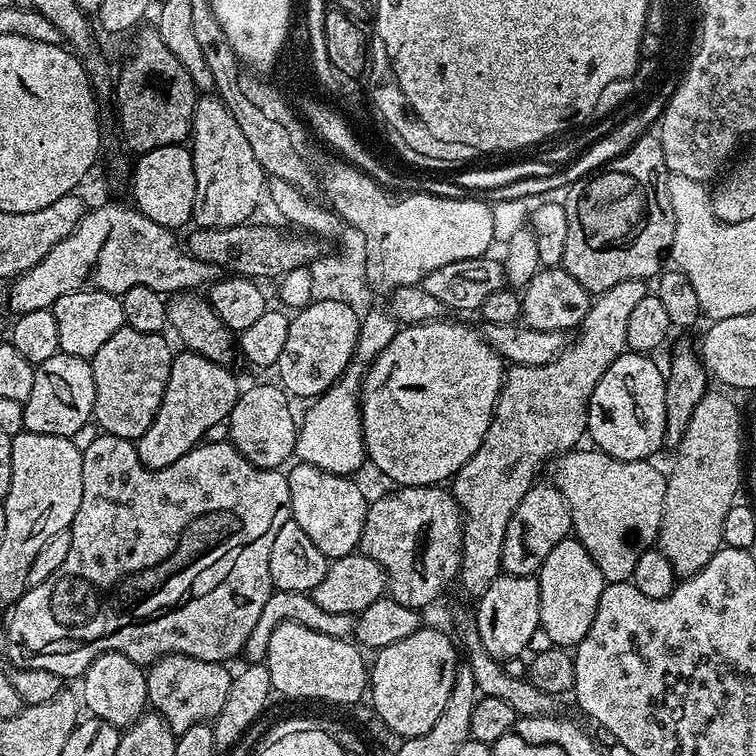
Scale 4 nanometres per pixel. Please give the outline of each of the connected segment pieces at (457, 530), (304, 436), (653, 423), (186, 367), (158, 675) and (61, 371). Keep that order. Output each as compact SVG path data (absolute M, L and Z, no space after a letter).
M418 486L417 488L397 487L395 490L388 492L379 500L369 503L368 513L366 514L366 522L362 526L362 538L360 539L359 551L365 556L369 556L374 562L378 562L382 566L382 570L388 575L387 595L391 596L394 602L402 602L402 606L410 606L417 610L425 610L436 599L439 598L440 592L444 592L448 588L448 583L455 581L460 574L460 563L464 561L462 552L462 538L464 537L464 517L460 511L460 507L456 505L451 491L444 486Z
M373 306L370 314L361 319L360 333L356 343L356 355L346 366L342 375L324 391L323 396L315 397L305 414L299 421L296 433L295 455L299 463L313 464L327 472L339 476L351 477L366 461L364 451L364 435L360 421L360 386L364 382L364 374L368 365L374 363L378 354L390 346L396 337L398 321L391 311Z
M625 350L614 362L610 362L610 370L602 374L598 386L594 386L594 394L588 403L588 430L587 435L597 449L619 460L648 460L659 450L665 447L666 441L666 390L665 373L652 361L651 355L643 352Z
M180 350L172 357L170 378L166 382L166 394L162 394L162 402L158 406L158 414L154 414L154 422L135 441L138 458L147 468L165 468L182 454L195 448L205 439L211 428L216 428L227 421L228 415L234 410L237 398L242 391L236 385L236 376L231 367L210 362L198 354Z
M182 654L164 656L156 660L147 669L148 677L148 703L160 717L170 726L170 730L177 734L190 730L195 724L202 724L215 720L226 702L226 694L230 691L230 682L233 673L227 672L224 664L202 662L198 658L190 658Z
M57 352L54 358L35 365L34 386L24 403L24 427L27 431L55 436L73 436L93 419L94 374L83 356Z

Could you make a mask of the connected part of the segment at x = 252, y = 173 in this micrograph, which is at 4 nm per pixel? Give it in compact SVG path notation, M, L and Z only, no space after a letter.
M204 94L196 101L190 137L196 197L192 220L198 228L229 228L249 223L266 192L264 167L254 158L242 126L234 122L234 114L215 94Z

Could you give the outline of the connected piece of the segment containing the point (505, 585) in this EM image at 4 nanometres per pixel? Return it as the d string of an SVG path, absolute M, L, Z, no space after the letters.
M502 574L494 582L490 582L490 590L478 598L480 604L474 609L478 633L481 634L482 646L486 648L494 660L503 662L523 657L524 647L540 632L540 582L536 576L510 576Z

